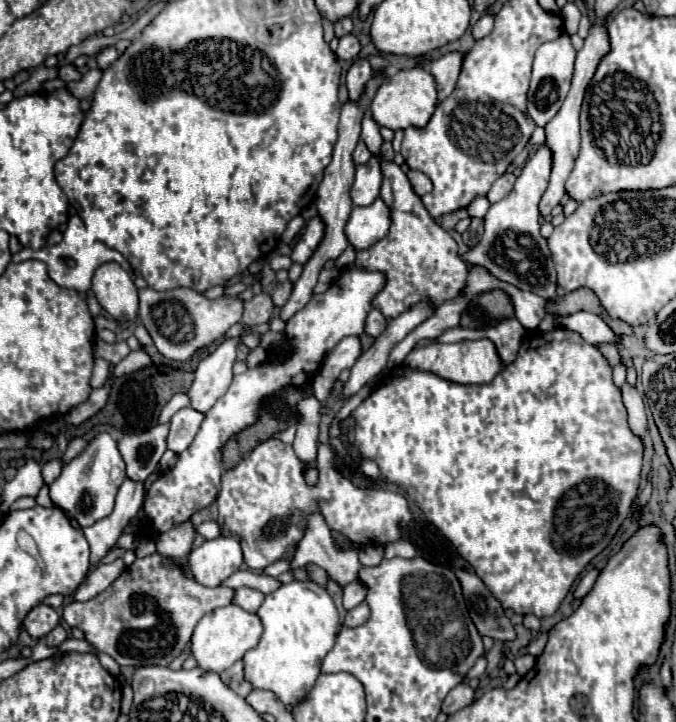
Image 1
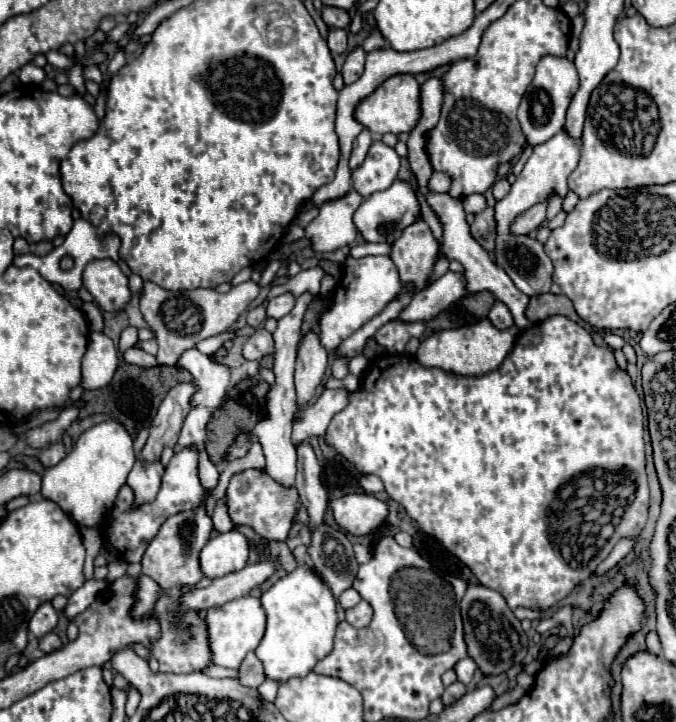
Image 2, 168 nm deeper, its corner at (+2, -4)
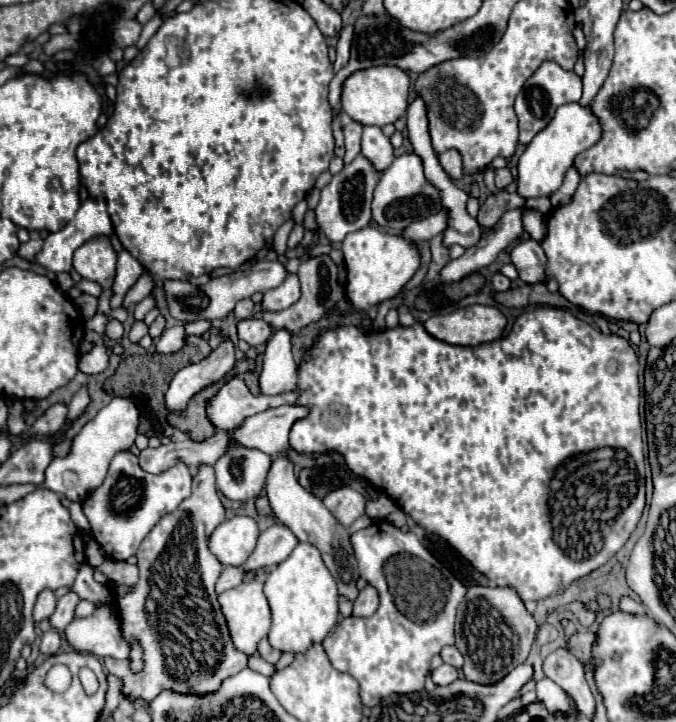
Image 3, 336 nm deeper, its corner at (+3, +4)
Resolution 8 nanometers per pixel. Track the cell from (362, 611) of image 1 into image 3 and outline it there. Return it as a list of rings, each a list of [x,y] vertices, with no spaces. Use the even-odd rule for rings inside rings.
[[[366,586],[360,596],[356,598],[356,604],[354,604],[354,612],[352,616],[372,616],[376,612],[380,604],[380,598],[378,598],[378,590],[374,586]]]

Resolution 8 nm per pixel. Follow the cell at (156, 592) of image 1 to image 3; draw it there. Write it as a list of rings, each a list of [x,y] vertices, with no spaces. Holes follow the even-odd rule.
[[[274,524],[260,534],[254,552],[244,564],[244,570],[258,570],[272,564],[280,564],[290,556],[296,544],[298,544],[298,538],[292,534],[288,526]]]

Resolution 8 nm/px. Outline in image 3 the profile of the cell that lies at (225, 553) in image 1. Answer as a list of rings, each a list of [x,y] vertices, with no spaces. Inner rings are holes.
[[[232,516],[210,536],[210,550],[224,566],[242,566],[252,554],[260,536],[258,524],[250,516]]]

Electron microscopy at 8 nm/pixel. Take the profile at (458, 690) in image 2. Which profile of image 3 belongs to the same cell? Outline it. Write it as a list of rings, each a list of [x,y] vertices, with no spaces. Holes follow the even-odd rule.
[[[442,664],[442,666],[438,666],[436,670],[432,670],[432,680],[434,680],[434,684],[438,684],[438,686],[450,684],[450,682],[454,682],[456,678],[458,678],[458,672],[456,672],[456,668],[452,668],[450,664]]]

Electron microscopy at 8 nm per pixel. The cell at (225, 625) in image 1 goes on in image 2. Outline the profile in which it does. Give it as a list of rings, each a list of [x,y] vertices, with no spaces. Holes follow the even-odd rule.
[[[243,596],[243,598],[231,600],[229,604],[207,610],[205,622],[207,622],[211,660],[213,664],[219,664],[225,668],[237,668],[237,664],[241,664],[245,654],[257,648],[265,632],[265,612],[261,608],[259,598],[253,598],[253,596]]]

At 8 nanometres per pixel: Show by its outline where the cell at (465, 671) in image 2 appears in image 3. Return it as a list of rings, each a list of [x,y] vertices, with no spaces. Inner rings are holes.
[[[444,646],[442,652],[440,652],[440,656],[442,656],[442,660],[446,664],[452,664],[454,668],[462,668],[462,664],[464,664],[464,658],[460,656],[460,652],[458,652],[456,646]]]

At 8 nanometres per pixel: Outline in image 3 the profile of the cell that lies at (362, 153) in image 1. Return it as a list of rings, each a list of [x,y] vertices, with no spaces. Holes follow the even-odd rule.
[[[346,114],[342,116],[342,128],[344,128],[344,138],[346,138],[346,156],[344,164],[350,164],[358,154],[360,154],[360,138],[362,138],[362,124],[354,122]]]

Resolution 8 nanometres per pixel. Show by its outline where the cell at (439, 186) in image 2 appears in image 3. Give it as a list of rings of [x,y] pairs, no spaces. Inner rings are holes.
[[[446,150],[440,154],[440,164],[448,172],[450,178],[460,178],[462,176],[462,156],[456,150]]]

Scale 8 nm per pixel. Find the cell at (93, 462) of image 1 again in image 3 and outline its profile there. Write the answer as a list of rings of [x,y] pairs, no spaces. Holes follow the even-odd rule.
[[[114,396],[108,406],[104,406],[94,420],[90,420],[80,434],[74,438],[70,454],[64,458],[54,458],[48,466],[44,486],[52,492],[64,494],[68,500],[84,500],[96,484],[102,484],[108,464],[116,452],[128,450],[134,444],[134,438],[138,436],[138,424],[140,424],[140,408],[136,398],[120,398]]]

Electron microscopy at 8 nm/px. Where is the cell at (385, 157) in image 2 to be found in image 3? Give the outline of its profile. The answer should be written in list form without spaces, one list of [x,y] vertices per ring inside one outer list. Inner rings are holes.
[[[364,126],[362,154],[368,156],[368,160],[372,160],[372,164],[380,170],[386,170],[394,160],[394,148],[378,126]]]

